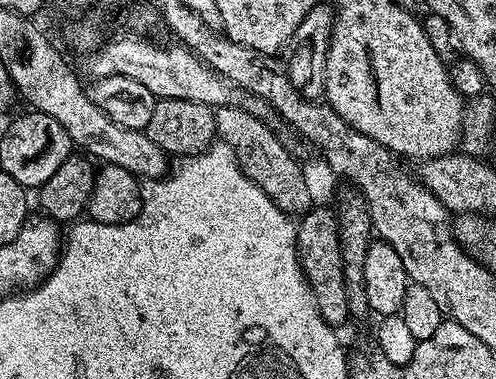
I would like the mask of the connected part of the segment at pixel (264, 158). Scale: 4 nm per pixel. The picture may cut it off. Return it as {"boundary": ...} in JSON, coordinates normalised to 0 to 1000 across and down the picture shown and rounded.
{"boundary":[[[438,282],[433,296],[433,354],[440,375],[470,393],[482,443],[571,557],[589,573],[609,570],[627,554],[627,493],[603,443],[603,430],[579,401],[579,388],[538,338],[532,317],[494,298],[490,282]]]}

